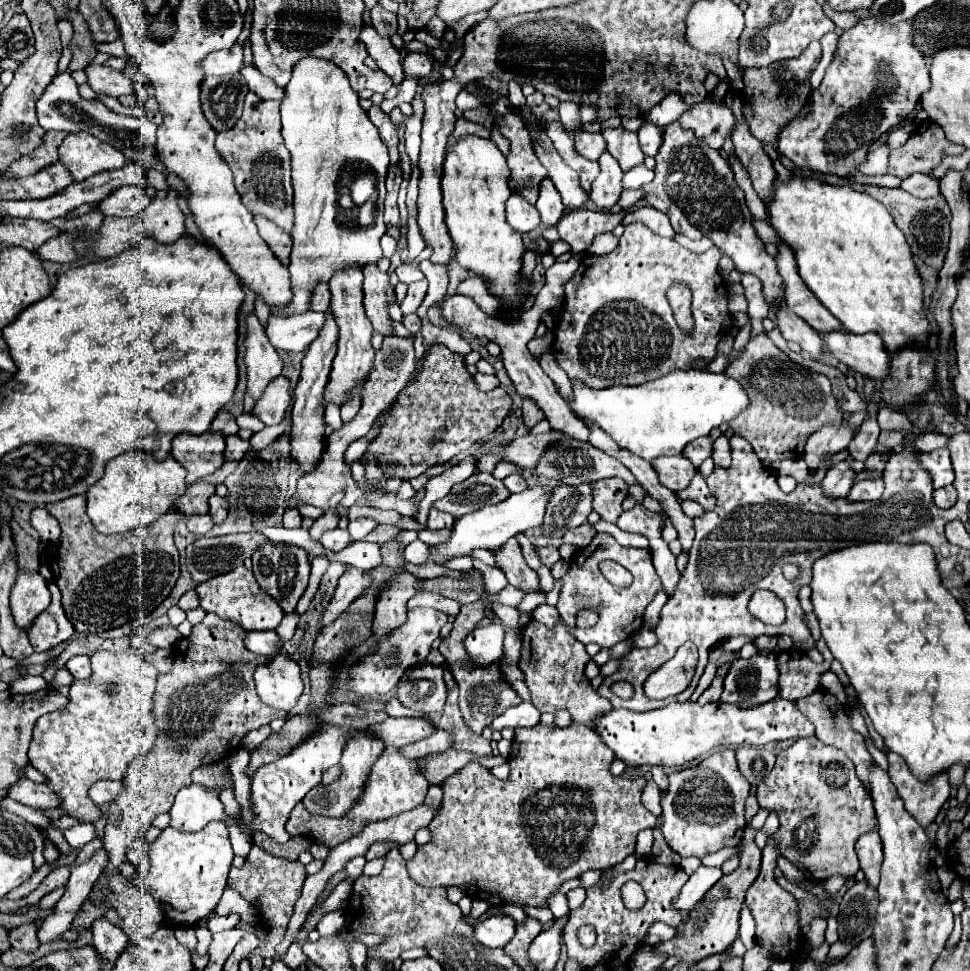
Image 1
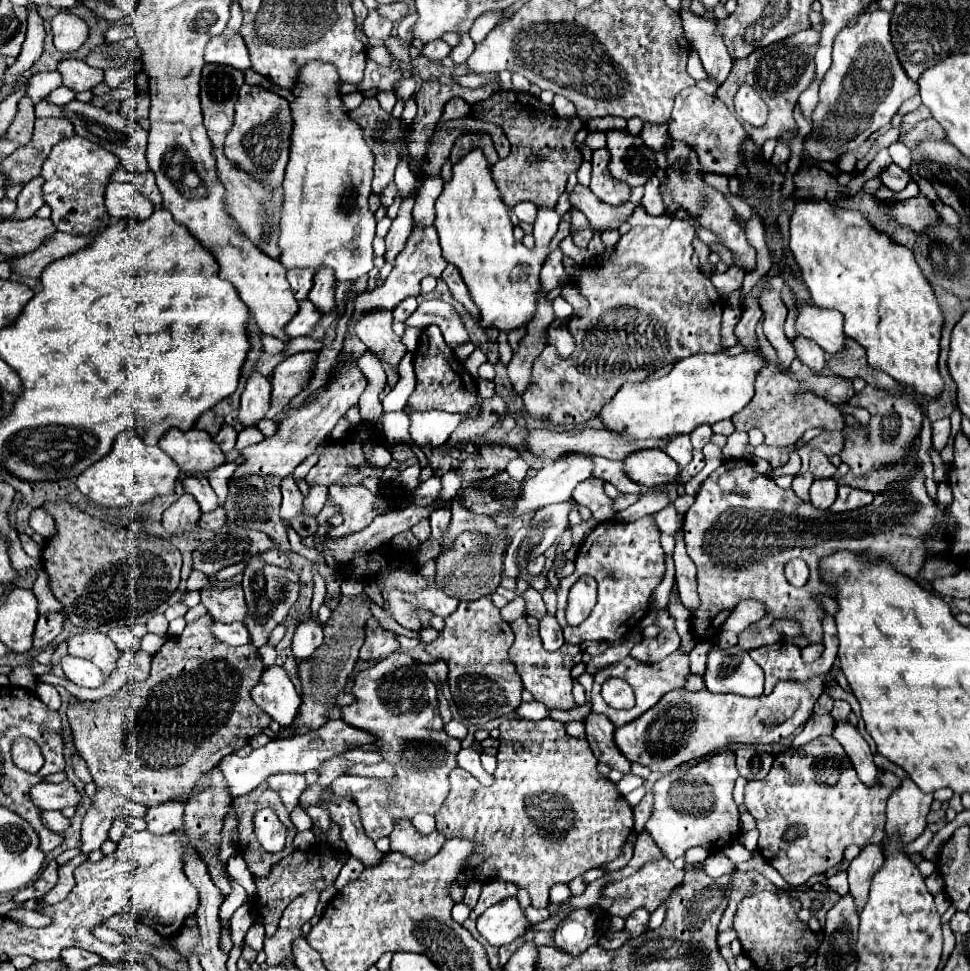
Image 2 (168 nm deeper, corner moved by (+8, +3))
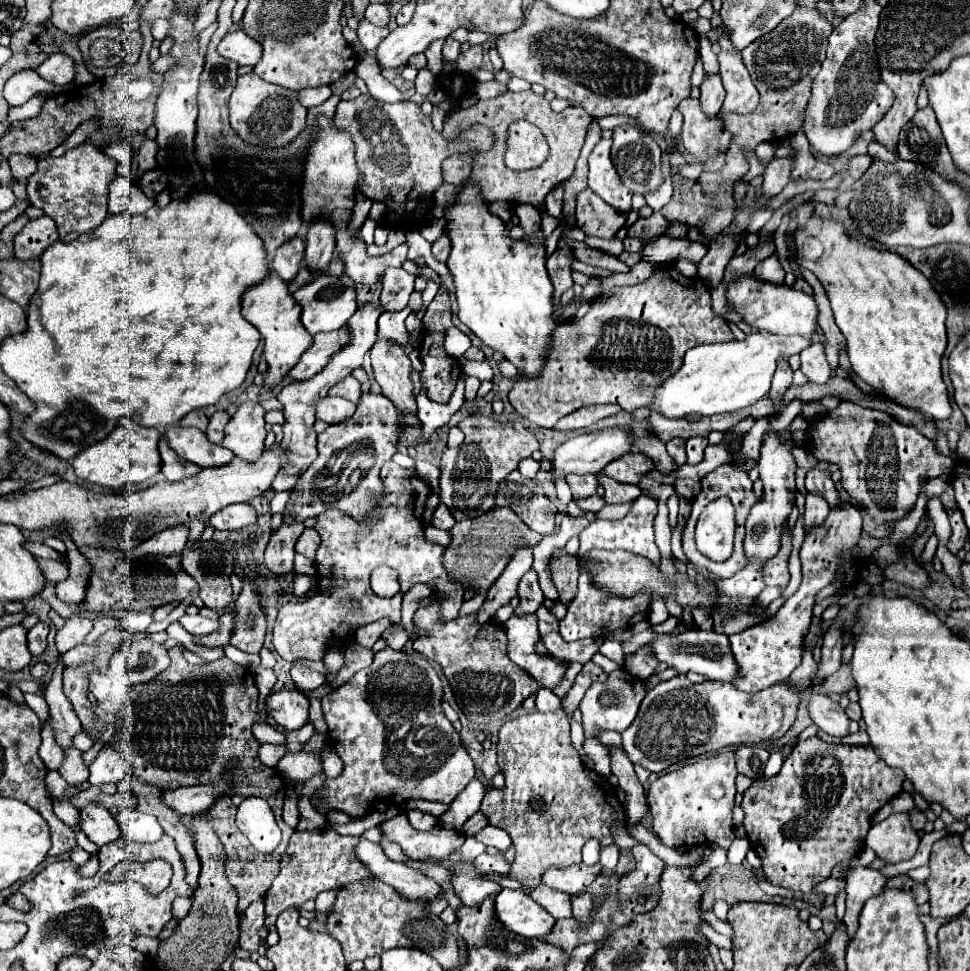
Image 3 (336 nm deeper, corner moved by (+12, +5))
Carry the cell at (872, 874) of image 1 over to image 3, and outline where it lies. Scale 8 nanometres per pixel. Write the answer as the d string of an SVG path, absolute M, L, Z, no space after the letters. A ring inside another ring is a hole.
M850 868L846 872L846 916L844 924L848 928L848 936L852 938L858 928L858 916L866 904L868 898L882 892L886 878L878 870L870 868Z

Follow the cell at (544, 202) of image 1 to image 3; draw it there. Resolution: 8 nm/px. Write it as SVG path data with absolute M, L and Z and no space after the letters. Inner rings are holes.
M466 183L458 194L453 212L449 210L445 216L446 225L448 221L450 228L446 230L446 234L452 242L452 252L446 264L454 276L456 298L458 298L458 318L482 340L484 346L502 352L504 358L510 360L524 376L534 378L542 372L546 354L550 350L552 332L558 326L558 322L554 320L552 282L548 280L548 272L546 272L544 246L530 244L528 240L512 240L506 234L504 222L494 214L490 214L489 203L478 195L480 188Z

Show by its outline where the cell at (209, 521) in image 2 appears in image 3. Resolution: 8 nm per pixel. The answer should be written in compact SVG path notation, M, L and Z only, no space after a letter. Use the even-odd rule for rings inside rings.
M230 504L210 518L216 530L240 530L250 524L256 524L256 510L250 504Z

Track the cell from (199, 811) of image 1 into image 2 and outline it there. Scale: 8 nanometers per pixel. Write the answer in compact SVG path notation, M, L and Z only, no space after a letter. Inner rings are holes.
M166 800L154 808L148 808L146 812L146 824L148 832L152 834L168 834L176 832L184 826L182 816L184 816L184 800Z

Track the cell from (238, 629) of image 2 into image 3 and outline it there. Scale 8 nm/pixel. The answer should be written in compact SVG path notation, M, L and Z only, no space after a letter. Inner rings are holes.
M184 614L180 618L180 624L190 632L190 634L196 634L196 636L202 636L202 634L210 634L218 628L218 622L214 620L208 620L208 618L202 618L202 616L188 616Z

